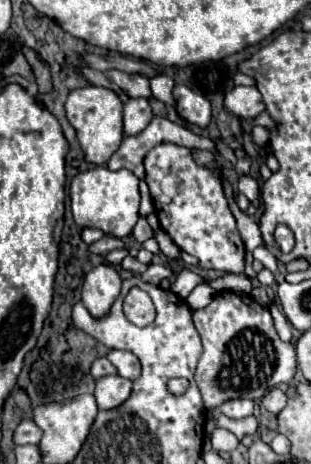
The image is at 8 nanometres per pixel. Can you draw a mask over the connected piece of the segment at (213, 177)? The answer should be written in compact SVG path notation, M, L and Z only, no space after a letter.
M158 144L146 158L146 184L156 208L162 230L174 240L174 244L200 260L200 268L242 274L244 272L244 242L240 240L236 220L228 208L224 196L220 170L210 170L196 164L192 150L176 144Z

